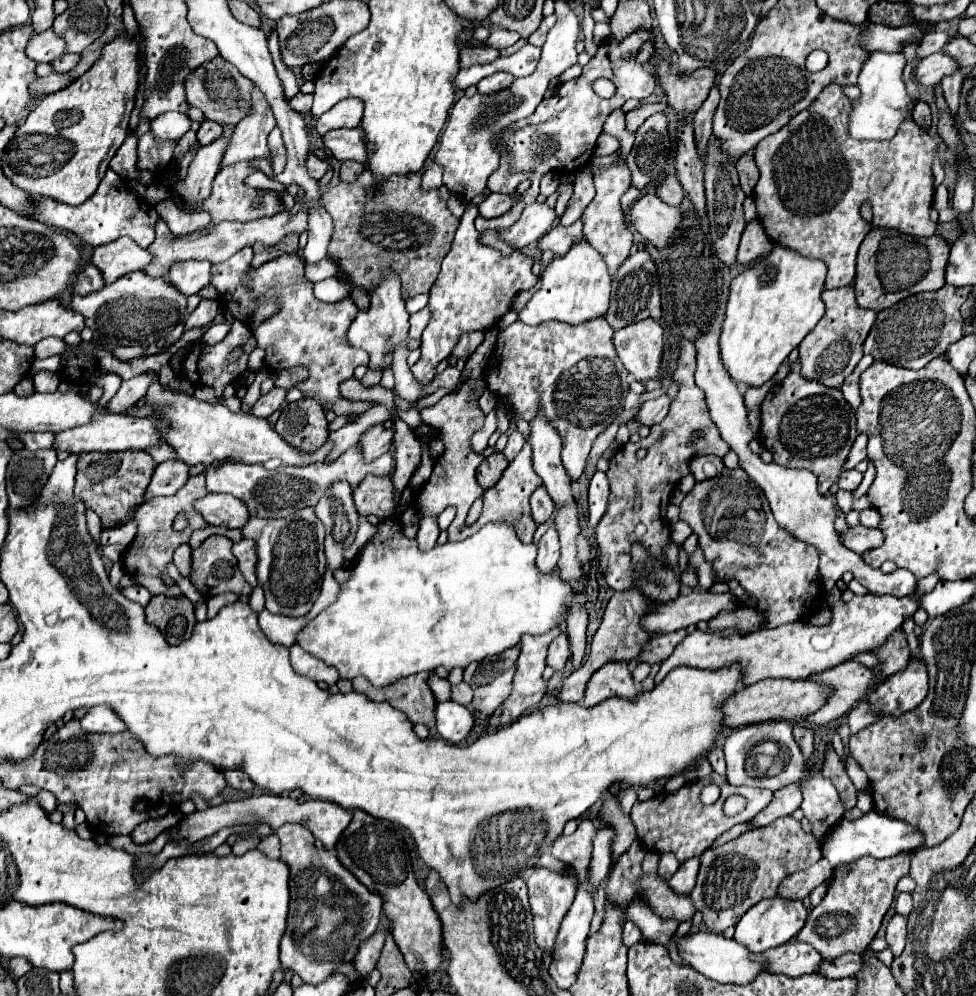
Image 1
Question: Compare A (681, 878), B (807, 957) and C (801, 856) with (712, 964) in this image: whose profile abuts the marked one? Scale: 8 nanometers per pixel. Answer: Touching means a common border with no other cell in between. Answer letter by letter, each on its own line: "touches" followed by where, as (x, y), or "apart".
A: apart
B: touches (760, 960)
C: touches (714, 931)

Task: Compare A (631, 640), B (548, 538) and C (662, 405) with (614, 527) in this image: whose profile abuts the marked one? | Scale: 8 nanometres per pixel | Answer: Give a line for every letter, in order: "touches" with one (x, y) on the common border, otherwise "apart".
A: touches (626, 588)
B: apart
C: touches (664, 416)

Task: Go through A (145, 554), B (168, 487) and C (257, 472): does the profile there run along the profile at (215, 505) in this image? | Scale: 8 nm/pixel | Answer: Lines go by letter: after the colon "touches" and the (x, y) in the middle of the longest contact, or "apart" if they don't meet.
A: touches (199, 511)
B: apart
C: touches (234, 497)

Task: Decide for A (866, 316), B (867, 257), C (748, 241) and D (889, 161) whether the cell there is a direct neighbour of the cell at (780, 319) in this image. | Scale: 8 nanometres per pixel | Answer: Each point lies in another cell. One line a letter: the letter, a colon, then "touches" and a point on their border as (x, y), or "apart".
A: touches (818, 320)
B: apart
C: touches (761, 257)
D: touches (807, 257)

